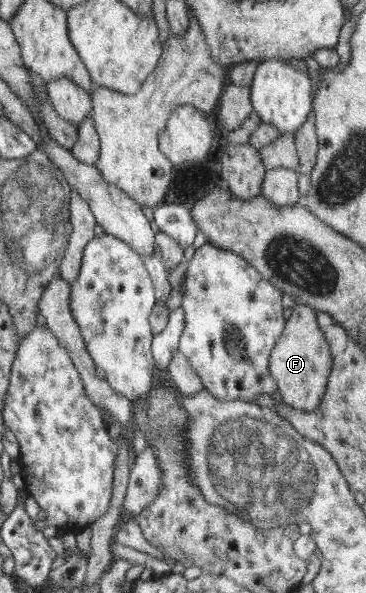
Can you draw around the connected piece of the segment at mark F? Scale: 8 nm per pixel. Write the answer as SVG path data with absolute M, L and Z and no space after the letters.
M296 305L287 318L284 332L272 350L268 370L276 379L282 400L290 407L310 412L316 410L328 384L332 369L330 345L319 327L317 311L308 305Z

